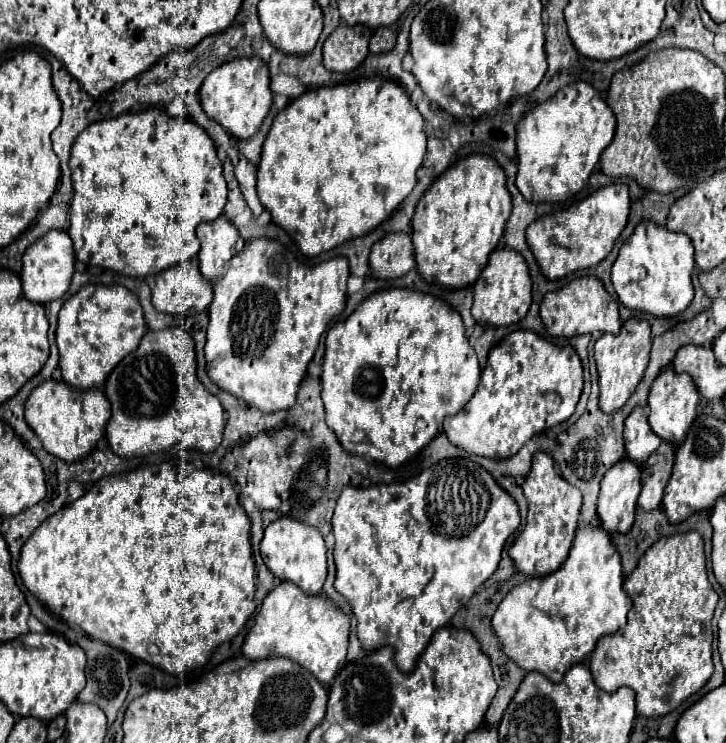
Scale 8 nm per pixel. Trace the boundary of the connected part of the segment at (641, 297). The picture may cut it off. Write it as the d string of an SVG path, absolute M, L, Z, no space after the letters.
M643 219L619 249L611 271L611 281L619 301L625 307L645 311L655 317L673 317L685 311L693 299L693 265L693 247L687 235L667 231L663 225Z

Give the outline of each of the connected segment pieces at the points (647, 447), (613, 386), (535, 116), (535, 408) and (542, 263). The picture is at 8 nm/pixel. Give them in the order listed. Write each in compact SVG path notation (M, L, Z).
M635 407L631 415L625 419L623 439L627 457L635 463L647 461L647 457L661 445L661 439L649 427L647 411L643 407Z
M629 317L623 321L623 327L619 335L605 333L597 339L595 343L595 361L597 361L597 371L599 371L599 407L605 413L613 413L621 409L627 399L633 395L637 383L643 377L643 371L649 361L649 349L651 349L651 325L647 319L637 319Z
M575 81L557 91L549 101L537 105L517 123L517 189L527 201L565 201L581 191L595 169L601 151L611 143L615 135L615 115L607 101L585 81Z
M519 329L511 335L507 335L503 341L499 341L489 351L487 365L481 373L475 395L457 415L447 417L443 421L443 431L453 445L457 445L469 453L475 453L481 457L505 459L505 457L515 455L533 435L567 421L575 411L581 391L583 391L583 367L581 367L581 359L577 357L575 349L573 347L555 347L549 341L545 341L543 337L539 337L537 333Z
M623 183L599 187L585 199L577 201L565 211L539 217L527 227L527 245L531 247L543 275L547 279L561 279L573 271L595 267L613 249L615 239L627 225L629 217L629 189Z

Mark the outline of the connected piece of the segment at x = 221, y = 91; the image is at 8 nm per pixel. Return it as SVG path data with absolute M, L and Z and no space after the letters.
M243 57L243 59L227 61L205 77L203 87L199 91L201 107L229 135L233 135L237 139L247 139L259 129L259 125L263 123L263 119L267 117L267 113L271 109L273 91L271 91L269 83L271 83L271 75L269 75L269 67L263 59Z

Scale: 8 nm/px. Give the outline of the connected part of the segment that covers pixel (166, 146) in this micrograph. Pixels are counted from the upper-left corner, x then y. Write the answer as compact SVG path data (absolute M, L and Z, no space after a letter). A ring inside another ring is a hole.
M157 107L91 123L71 147L69 167L73 199L67 233L73 239L77 259L129 277L157 275L175 263L197 259L199 239L195 227L203 221L215 221L227 201L223 167L207 131L189 119L175 119Z

